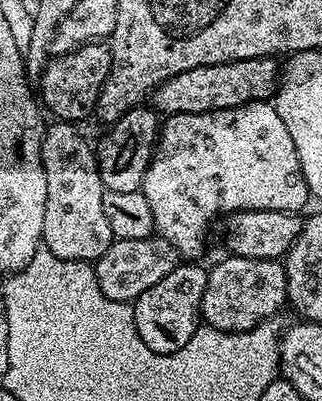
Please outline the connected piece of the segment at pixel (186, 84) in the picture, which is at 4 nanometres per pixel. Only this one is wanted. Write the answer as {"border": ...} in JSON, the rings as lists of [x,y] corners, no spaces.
{"border":[[[260,57],[246,61],[228,61],[222,65],[200,65],[158,85],[151,94],[152,108],[161,115],[206,113],[212,109],[230,109],[236,105],[245,105],[249,101],[272,98],[279,84],[277,64],[274,58]]]}

